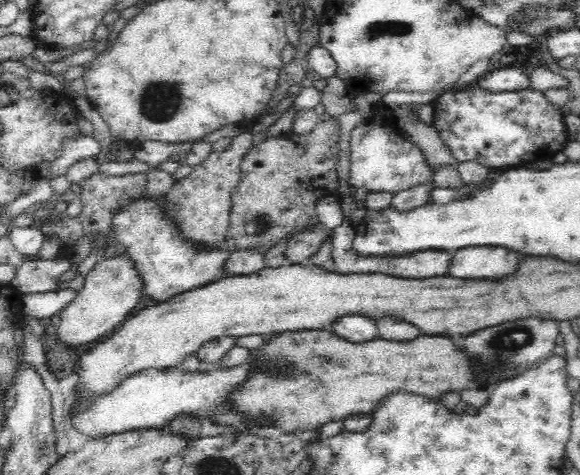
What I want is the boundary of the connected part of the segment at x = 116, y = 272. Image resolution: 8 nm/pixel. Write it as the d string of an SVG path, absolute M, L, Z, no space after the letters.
M123 255L101 261L86 274L84 285L75 298L60 311L57 338L67 346L81 346L106 339L129 312L139 304L143 291L141 279L135 274L133 263Z

